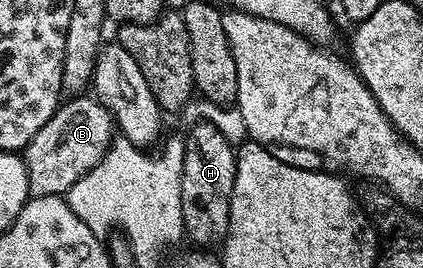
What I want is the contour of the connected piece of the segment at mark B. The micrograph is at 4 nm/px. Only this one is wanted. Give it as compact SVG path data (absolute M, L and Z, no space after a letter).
M72 97L67 101L61 102L60 106L56 108L56 112L50 117L50 121L46 121L46 125L42 125L42 129L38 129L38 133L34 133L34 137L25 145L22 152L22 158L26 165L26 173L28 174L29 196L67 196L68 190L70 190L83 175L90 173L90 169L94 169L94 165L98 165L98 161L102 161L102 157L108 152L108 147L111 145L113 138L113 117L111 113L100 104L97 98Z

